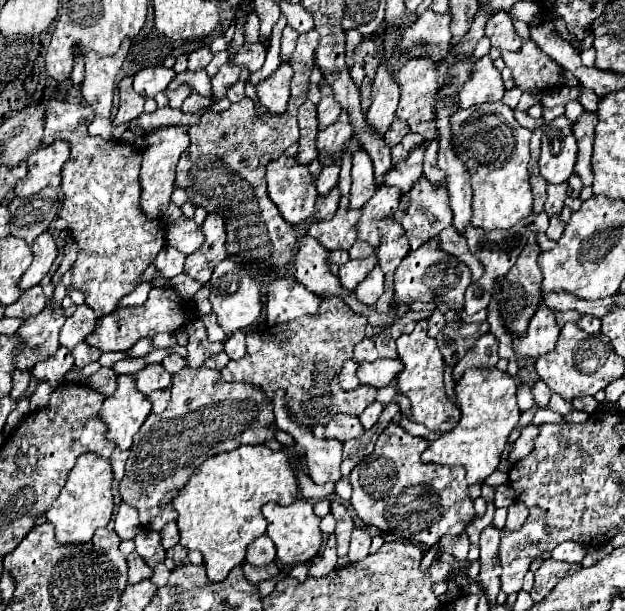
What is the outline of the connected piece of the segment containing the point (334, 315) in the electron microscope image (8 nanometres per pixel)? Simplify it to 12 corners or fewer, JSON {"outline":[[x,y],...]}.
{"outline":[[339,297],[315,315],[247,331],[225,381],[285,391],[291,419],[323,425],[377,399],[341,365],[367,317]]}

